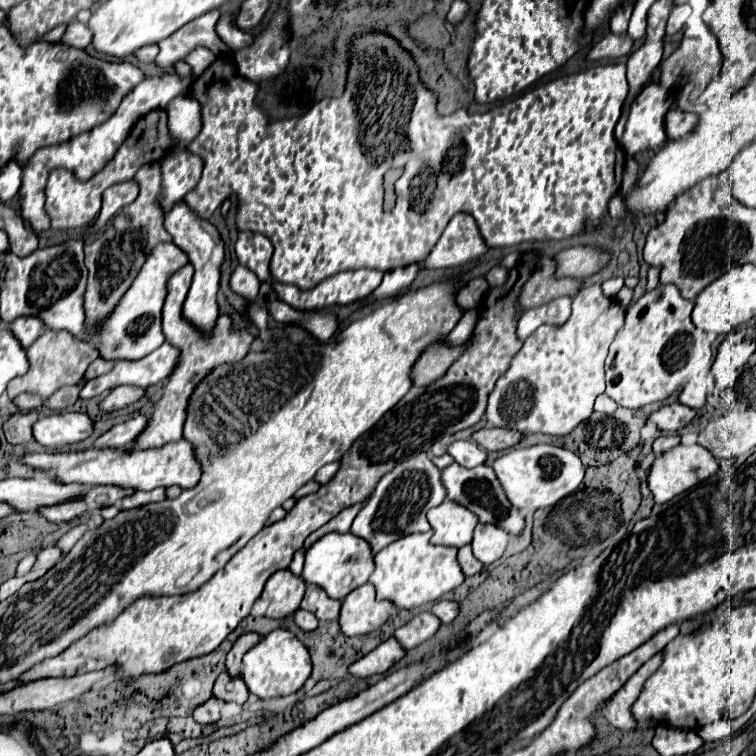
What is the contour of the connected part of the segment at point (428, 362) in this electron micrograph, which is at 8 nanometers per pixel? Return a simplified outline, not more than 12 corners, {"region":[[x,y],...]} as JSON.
{"region":[[466,347],[430,349],[414,367],[414,385],[440,379]]}

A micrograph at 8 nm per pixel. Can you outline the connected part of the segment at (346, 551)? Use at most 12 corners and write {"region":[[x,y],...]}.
{"region":[[328,533],[306,551],[302,577],[342,601],[368,583],[370,545]]}

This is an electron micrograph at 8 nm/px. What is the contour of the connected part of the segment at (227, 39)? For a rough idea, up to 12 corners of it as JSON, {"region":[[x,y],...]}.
{"region":[[231,15],[220,17],[216,33],[238,51],[252,43],[250,33],[242,33],[231,23]]}

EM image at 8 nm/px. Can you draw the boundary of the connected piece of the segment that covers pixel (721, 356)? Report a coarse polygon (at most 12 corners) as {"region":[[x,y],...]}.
{"region":[[752,325],[730,333],[718,347],[712,373],[732,387],[750,359]]}

